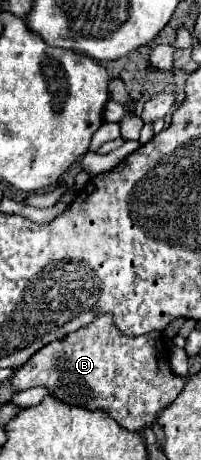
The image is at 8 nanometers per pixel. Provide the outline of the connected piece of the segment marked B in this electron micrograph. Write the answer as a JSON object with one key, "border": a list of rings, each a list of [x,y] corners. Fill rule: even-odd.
{"border":[[[106,314],[60,340],[52,340],[20,370],[16,370],[16,390],[36,386],[50,388],[54,398],[60,402],[106,412],[118,422],[118,426],[140,432],[142,428],[152,426],[158,412],[180,394],[184,388],[184,378],[172,374],[170,352],[160,332],[134,338],[124,336],[120,330],[116,330],[112,316]]]}

